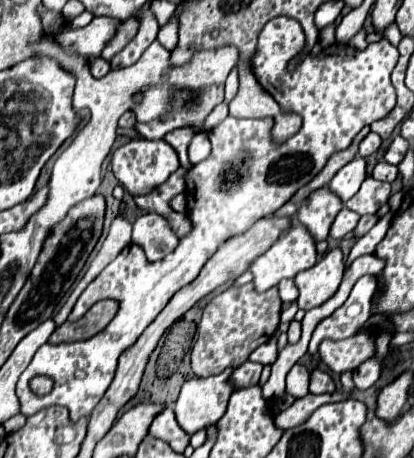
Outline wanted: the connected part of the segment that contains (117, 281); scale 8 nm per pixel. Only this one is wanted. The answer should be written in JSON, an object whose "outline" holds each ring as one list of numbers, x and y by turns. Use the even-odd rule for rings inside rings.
{"outline":[[277,16,261,30,257,54,253,58,255,78,277,102,283,102,283,112,295,112,303,118,301,130,287,142,273,144,273,118,239,120,229,116,209,132,213,144,211,156,187,172,187,214,191,222,195,222,191,234,183,236,177,250,159,262,149,262,141,246,129,244,85,288,71,310,69,320,79,320,103,298,117,300,119,314,115,314,113,322,103,332,95,338,87,338,87,342,79,340,57,346,43,344,37,350,17,382,21,414,31,416,45,406,59,404,69,408,73,422,89,416,109,388,121,352,143,334,179,288,193,282,215,250,231,236,243,234,243,230,259,218,271,216,301,186,311,182,335,152,349,148,363,126,369,126,393,110,395,88,391,84,391,72,397,64,397,48,389,40,383,38,373,42,365,50,333,44,317,56,309,54,293,72,289,72,289,58,299,54,303,46,305,34,301,24,295,18],[37,374,47,374,55,380,51,394,37,396,29,390,29,380]]}

